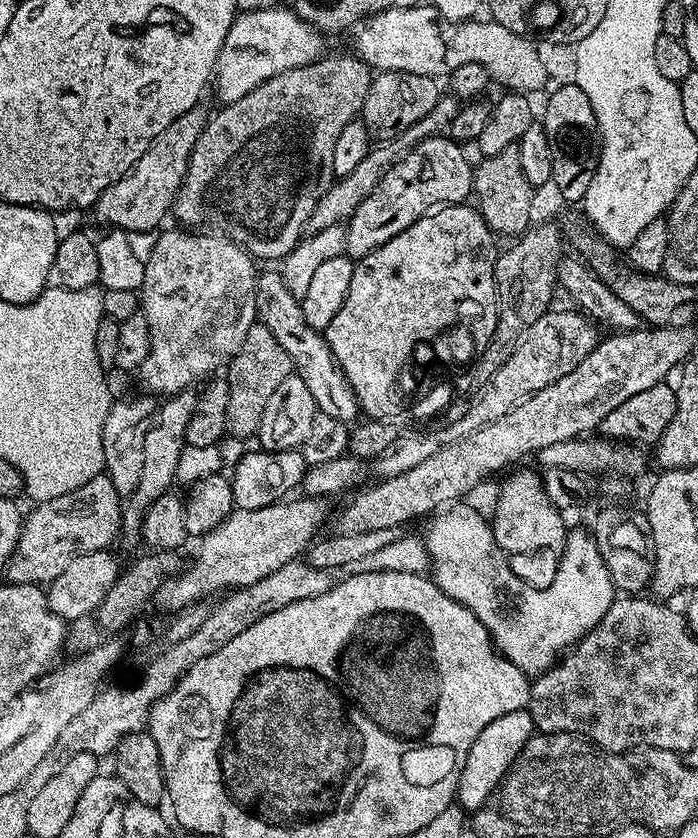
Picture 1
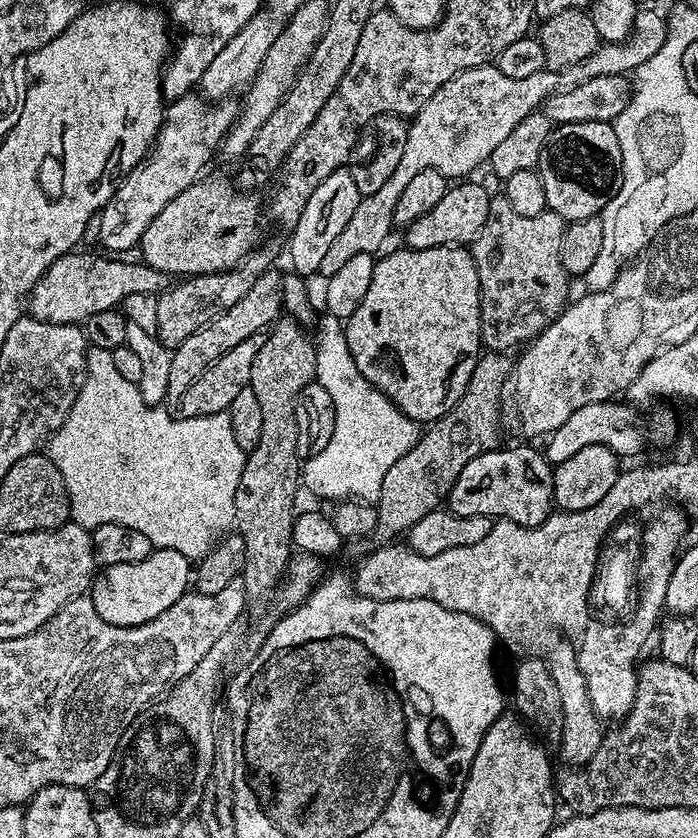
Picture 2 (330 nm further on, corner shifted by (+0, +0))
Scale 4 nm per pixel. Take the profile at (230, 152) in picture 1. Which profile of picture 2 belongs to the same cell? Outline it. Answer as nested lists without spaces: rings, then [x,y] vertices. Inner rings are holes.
[[[208,176],[191,184],[142,234],[139,259],[174,278],[205,276],[241,264],[261,243],[260,204],[240,200],[236,188],[224,176]]]

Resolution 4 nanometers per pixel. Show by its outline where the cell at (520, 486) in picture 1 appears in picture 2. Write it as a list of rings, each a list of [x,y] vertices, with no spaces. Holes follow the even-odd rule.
[[[557,643],[547,653],[546,663],[548,673],[558,686],[558,702],[562,702],[562,726],[558,743],[560,743],[560,756],[568,766],[583,766],[590,762],[602,739],[602,721],[597,716],[594,706],[590,702],[590,690],[586,690],[586,678],[578,670],[576,648],[573,645]]]

